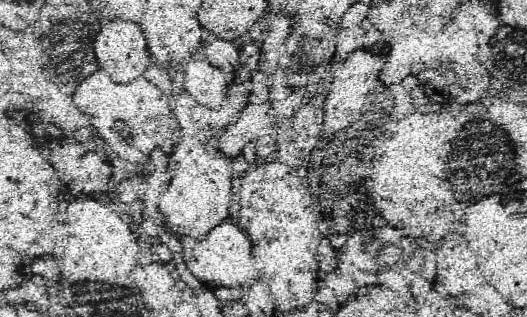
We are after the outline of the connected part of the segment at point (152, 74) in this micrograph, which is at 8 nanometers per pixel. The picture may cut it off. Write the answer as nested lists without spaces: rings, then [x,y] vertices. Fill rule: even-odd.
[[[148,65],[148,69],[146,69],[142,75],[144,75],[148,81],[152,81],[152,83],[160,89],[160,93],[164,93],[165,97],[170,96],[169,75],[166,75],[164,69],[160,69],[160,67],[156,67],[156,65]]]

